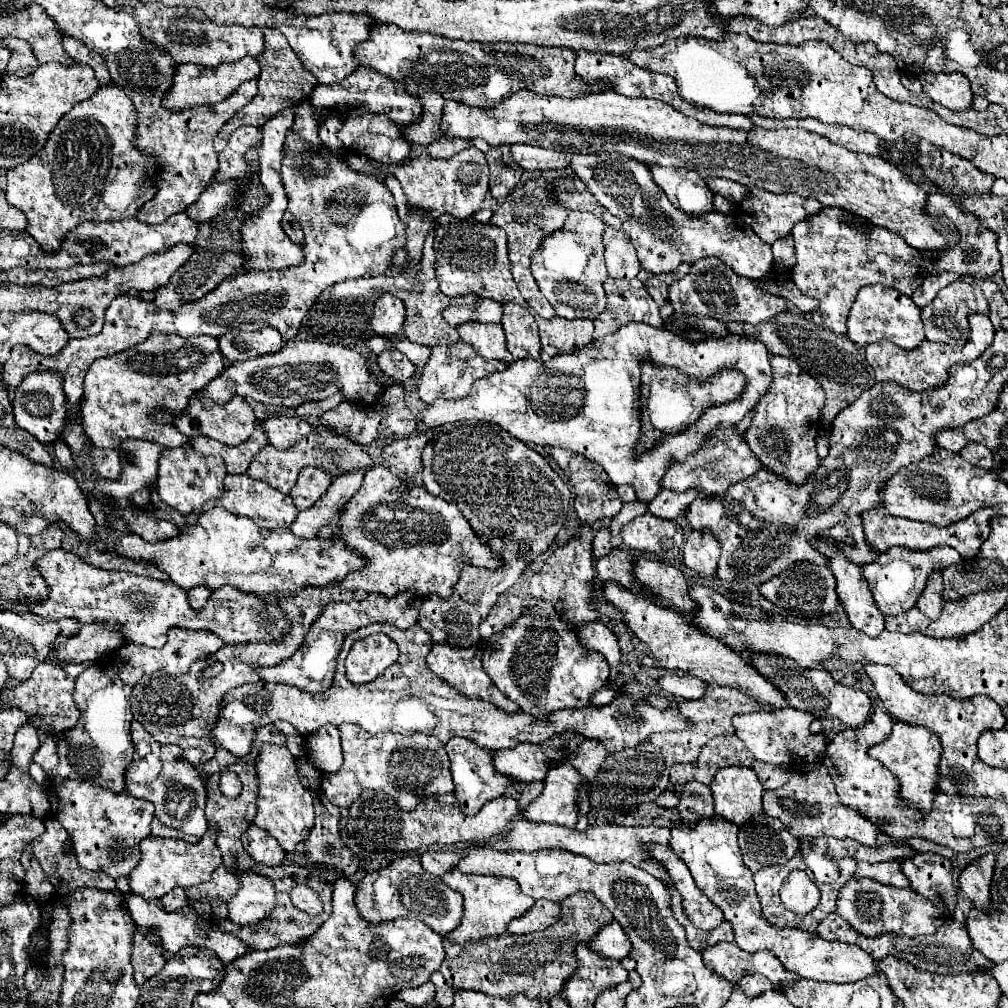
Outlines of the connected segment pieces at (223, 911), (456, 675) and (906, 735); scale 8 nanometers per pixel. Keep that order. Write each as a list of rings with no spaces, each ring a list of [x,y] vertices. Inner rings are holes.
[[[221,865],[217,867],[217,871],[213,871],[207,883],[193,885],[185,889],[185,893],[189,899],[189,907],[193,907],[201,915],[201,919],[221,921],[227,919],[227,903],[233,895],[237,895],[239,887],[239,877]]]
[[[433,643],[429,655],[427,655],[427,667],[437,675],[441,677],[445,683],[449,683],[451,687],[455,687],[461,695],[465,697],[471,697],[471,699],[483,699],[483,701],[489,701],[491,705],[495,705],[497,709],[503,709],[507,713],[517,713],[519,707],[517,703],[513,703],[511,699],[507,699],[495,685],[493,681],[489,679],[489,675],[483,671],[481,667],[481,645],[473,645],[473,647],[467,647],[467,649],[455,649],[451,645],[445,645],[445,643]]]
[[[897,721],[893,725],[891,735],[883,743],[871,747],[869,755],[879,759],[891,773],[895,773],[901,779],[901,793],[905,801],[909,801],[911,807],[917,807],[923,811],[925,807],[931,807],[933,793],[939,779],[937,765],[939,765],[939,755],[941,755],[941,743],[937,735],[929,733],[925,727]]]

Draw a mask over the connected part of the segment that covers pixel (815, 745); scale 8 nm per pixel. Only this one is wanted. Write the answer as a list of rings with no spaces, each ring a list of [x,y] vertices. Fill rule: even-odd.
[[[783,707],[779,711],[771,713],[749,713],[749,715],[735,715],[733,727],[735,735],[745,743],[745,747],[751,751],[751,755],[757,761],[771,763],[771,765],[803,765],[803,763],[819,763],[825,755],[825,731],[811,733],[811,723],[815,721],[813,715]]]

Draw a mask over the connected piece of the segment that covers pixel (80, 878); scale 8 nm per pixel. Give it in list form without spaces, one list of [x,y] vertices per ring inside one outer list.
[[[49,819],[47,823],[47,831],[45,835],[41,835],[41,839],[35,839],[31,849],[35,853],[35,857],[39,859],[43,871],[47,873],[49,881],[55,885],[55,893],[57,895],[65,895],[65,893],[71,893],[75,891],[77,887],[97,887],[97,889],[115,889],[115,881],[109,879],[109,875],[105,875],[103,871],[85,871],[79,863],[77,863],[77,857],[73,851],[67,849],[67,843],[69,843],[69,835],[67,831],[61,827],[61,823],[57,823],[57,819]]]

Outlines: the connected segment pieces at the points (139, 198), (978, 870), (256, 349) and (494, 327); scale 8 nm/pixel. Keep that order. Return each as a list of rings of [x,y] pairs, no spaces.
[[[111,81],[109,87],[99,87],[97,95],[91,95],[85,103],[77,103],[73,111],[61,117],[57,127],[49,133],[45,147],[33,155],[33,159],[7,171],[7,201],[27,215],[27,231],[45,251],[57,251],[63,235],[81,221],[129,219],[145,201],[153,197],[155,189],[149,181],[157,169],[157,163],[153,157],[147,157],[137,149],[135,125],[137,117],[133,103],[125,91]]]
[[[987,853],[973,863],[969,863],[965,869],[961,869],[957,877],[957,887],[979,907],[987,909],[989,907],[989,883],[995,867],[995,855]]]
[[[263,327],[261,331],[229,331],[219,337],[219,351],[229,361],[245,361],[263,353],[275,353],[283,347],[281,335],[275,329]]]
[[[463,323],[457,325],[461,341],[475,347],[475,351],[485,359],[501,359],[511,363],[513,357],[505,347],[505,335],[499,323]]]

